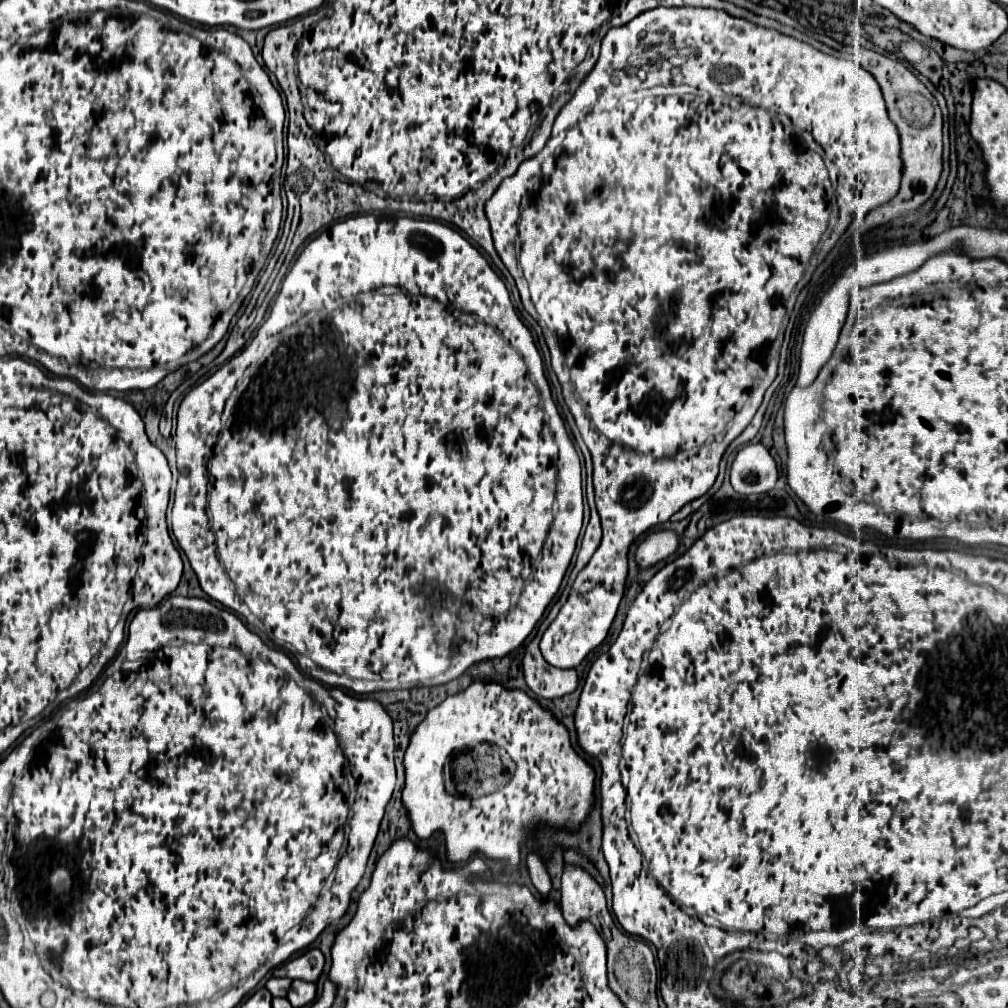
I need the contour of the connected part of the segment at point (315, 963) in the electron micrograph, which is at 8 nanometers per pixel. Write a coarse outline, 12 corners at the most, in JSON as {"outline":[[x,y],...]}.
{"outline":[[321,950],[301,956],[273,970],[273,976],[315,982],[323,970]]}

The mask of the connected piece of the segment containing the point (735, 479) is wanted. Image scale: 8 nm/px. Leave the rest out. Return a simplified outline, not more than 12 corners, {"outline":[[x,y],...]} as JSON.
{"outline":[[761,442],[743,446],[731,464],[739,494],[775,488],[777,464]]}

